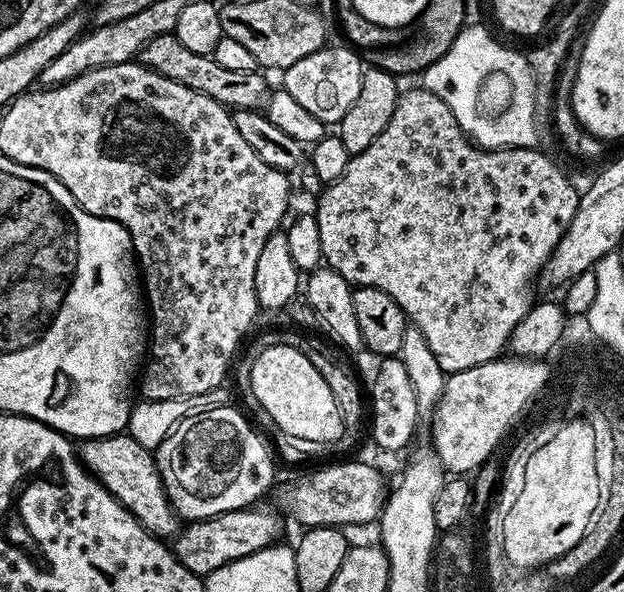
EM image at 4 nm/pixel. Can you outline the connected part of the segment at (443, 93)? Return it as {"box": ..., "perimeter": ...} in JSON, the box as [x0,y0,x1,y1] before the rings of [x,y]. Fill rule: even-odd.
{"box":[421,25,539,147],"perimeter":[[[482,25],[463,27],[456,41],[452,41],[448,53],[444,53],[444,57],[440,57],[429,69],[421,72],[421,86],[436,93],[436,97],[440,97],[440,101],[444,101],[448,109],[452,109],[452,117],[458,119],[460,129],[466,135],[473,136],[475,132],[478,134],[476,142],[479,147],[534,147],[537,144],[539,124],[536,122],[536,108],[528,107],[534,105],[534,78],[527,56],[497,43],[484,28]],[[494,75],[502,75],[508,81],[514,81],[514,109],[508,109],[508,113],[502,117],[502,125],[484,125],[484,121],[474,119],[474,95],[482,97],[486,83]]]}

